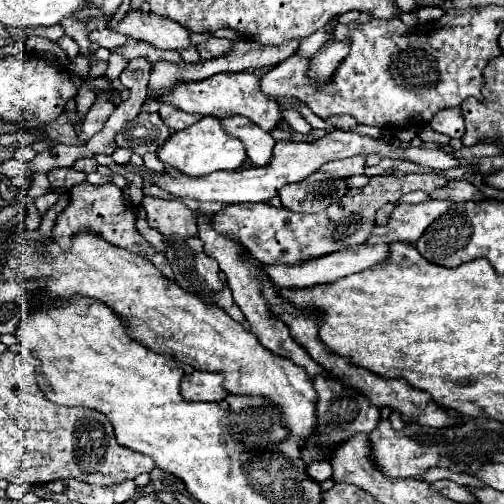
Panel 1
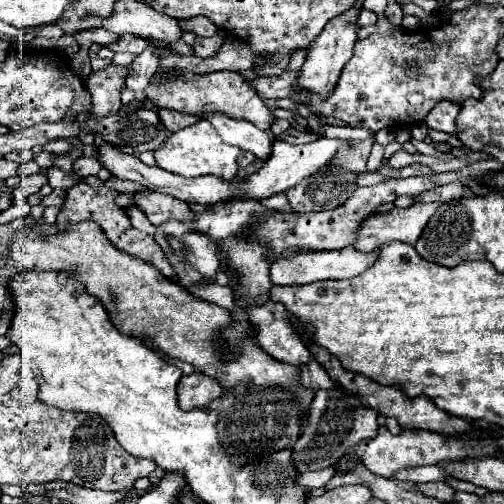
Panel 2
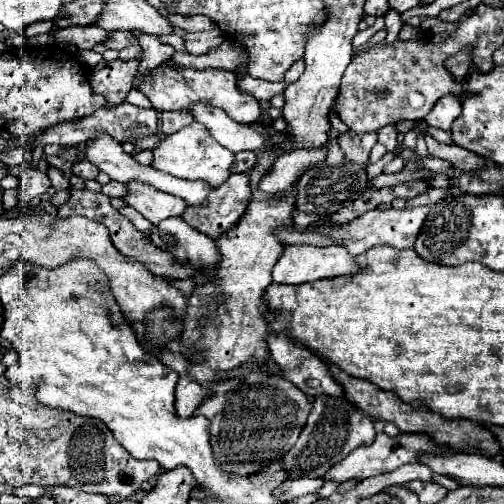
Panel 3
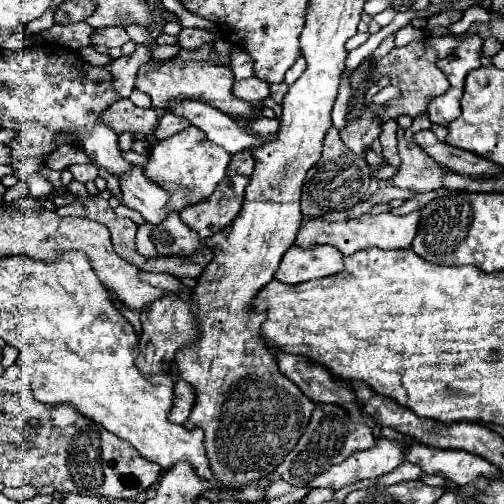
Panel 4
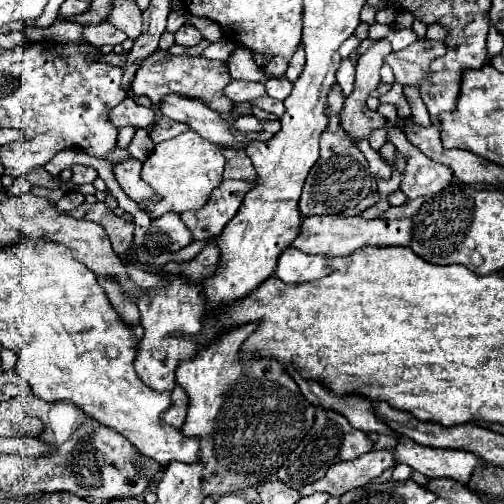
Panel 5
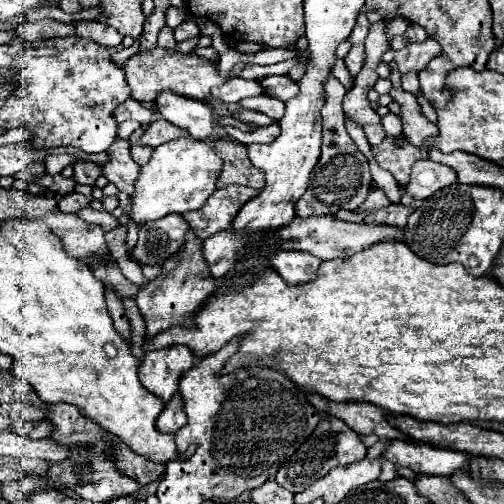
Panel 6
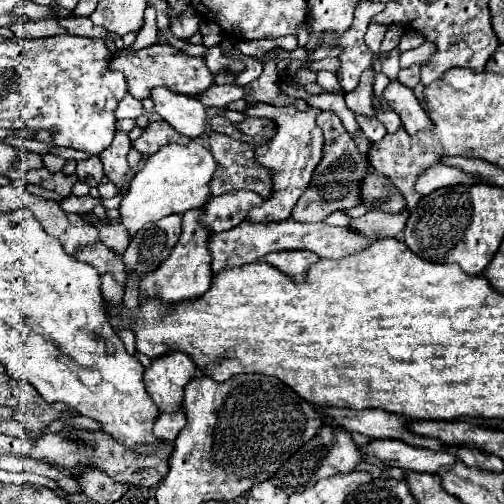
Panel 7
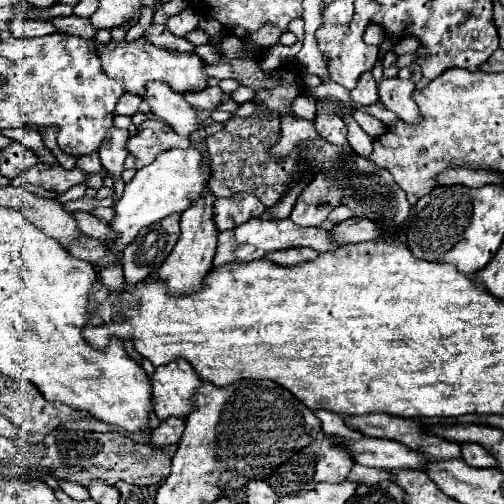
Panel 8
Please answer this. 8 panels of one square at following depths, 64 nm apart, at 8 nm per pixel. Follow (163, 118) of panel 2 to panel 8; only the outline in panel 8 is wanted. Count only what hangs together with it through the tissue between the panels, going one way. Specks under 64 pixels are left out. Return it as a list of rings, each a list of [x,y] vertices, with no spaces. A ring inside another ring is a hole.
[[[162,120],[142,122],[136,128],[136,134],[128,138],[128,152],[136,158],[136,170],[152,164],[152,160],[156,160],[156,156],[168,148],[190,148],[190,140],[176,134]]]

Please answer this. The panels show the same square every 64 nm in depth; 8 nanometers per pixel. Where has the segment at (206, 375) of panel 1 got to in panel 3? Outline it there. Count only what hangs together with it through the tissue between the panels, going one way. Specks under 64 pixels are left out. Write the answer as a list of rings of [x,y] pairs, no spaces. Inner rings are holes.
[[[182,376],[176,384],[176,412],[180,418],[192,416],[192,412],[200,406],[200,402],[206,398],[206,390],[190,380],[188,376]]]

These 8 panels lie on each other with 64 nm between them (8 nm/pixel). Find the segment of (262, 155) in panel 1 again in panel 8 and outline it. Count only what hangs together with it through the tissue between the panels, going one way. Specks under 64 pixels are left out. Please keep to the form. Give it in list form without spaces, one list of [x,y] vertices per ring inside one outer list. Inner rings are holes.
[[[148,84],[144,100],[148,102],[150,112],[170,124],[180,136],[190,136],[194,130],[198,130],[198,110],[188,106],[184,96],[172,92],[168,84]]]

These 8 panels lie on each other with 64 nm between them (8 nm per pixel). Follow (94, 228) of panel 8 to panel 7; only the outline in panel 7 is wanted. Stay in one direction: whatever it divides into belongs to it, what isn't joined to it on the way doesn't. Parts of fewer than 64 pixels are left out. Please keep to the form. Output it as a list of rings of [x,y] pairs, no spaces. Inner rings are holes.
[[[114,222],[110,226],[98,226],[94,224],[96,230],[98,230],[98,236],[100,236],[100,242],[106,244],[110,250],[122,254],[126,250],[126,242],[130,240],[128,238],[128,232],[126,228],[120,224],[120,222]]]

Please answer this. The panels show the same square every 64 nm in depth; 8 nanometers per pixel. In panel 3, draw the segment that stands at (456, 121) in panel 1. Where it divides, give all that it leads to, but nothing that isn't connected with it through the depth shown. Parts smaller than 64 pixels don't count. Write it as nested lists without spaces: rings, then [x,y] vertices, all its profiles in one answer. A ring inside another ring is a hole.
[[[442,96],[436,102],[436,108],[432,108],[432,112],[428,112],[424,120],[428,126],[450,130],[450,124],[456,120],[456,116],[460,116],[460,98]]]

